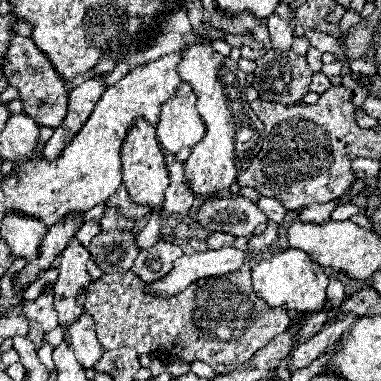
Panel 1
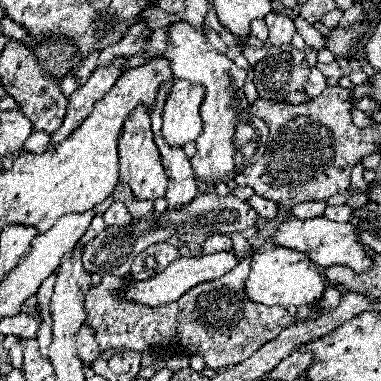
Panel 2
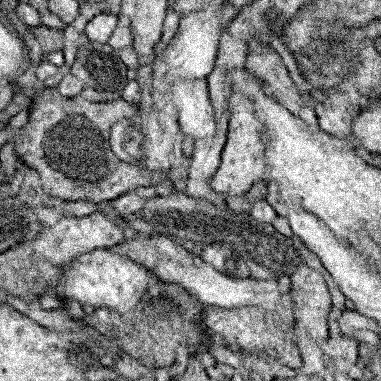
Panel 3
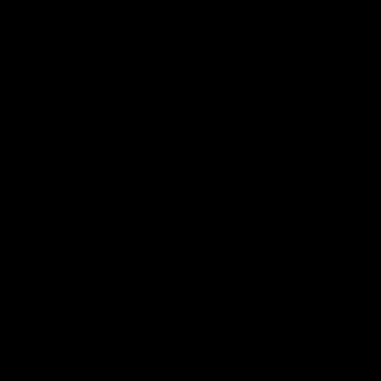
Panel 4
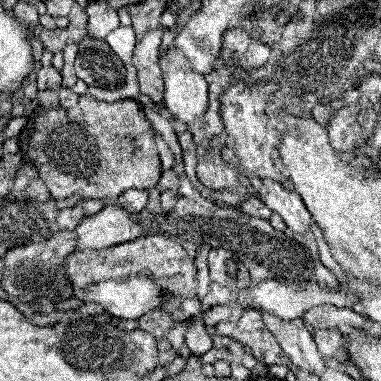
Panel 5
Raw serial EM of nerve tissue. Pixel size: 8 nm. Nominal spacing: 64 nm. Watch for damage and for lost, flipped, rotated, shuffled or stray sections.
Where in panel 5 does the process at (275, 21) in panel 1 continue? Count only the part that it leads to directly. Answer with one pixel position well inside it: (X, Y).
(101, 20)

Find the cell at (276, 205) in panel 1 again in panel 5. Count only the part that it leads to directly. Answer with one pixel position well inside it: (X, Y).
(136, 198)

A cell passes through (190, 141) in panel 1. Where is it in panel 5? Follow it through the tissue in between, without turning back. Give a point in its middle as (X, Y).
(186, 93)

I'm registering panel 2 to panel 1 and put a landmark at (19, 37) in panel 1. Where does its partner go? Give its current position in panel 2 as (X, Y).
(19, 37)

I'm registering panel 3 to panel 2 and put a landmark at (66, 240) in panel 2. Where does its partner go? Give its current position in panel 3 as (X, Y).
(314, 240)

